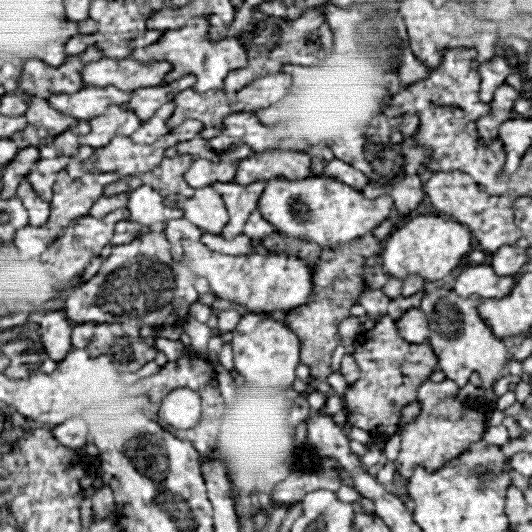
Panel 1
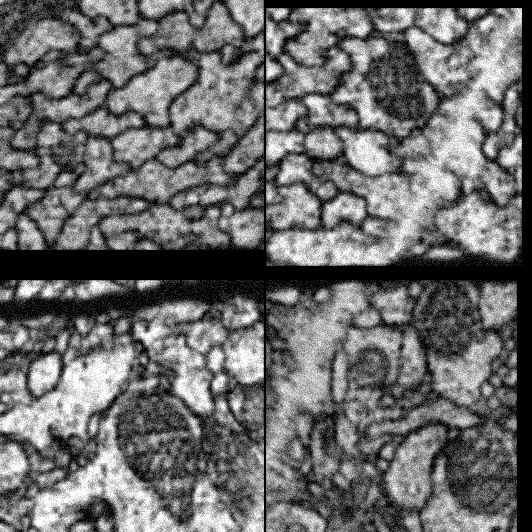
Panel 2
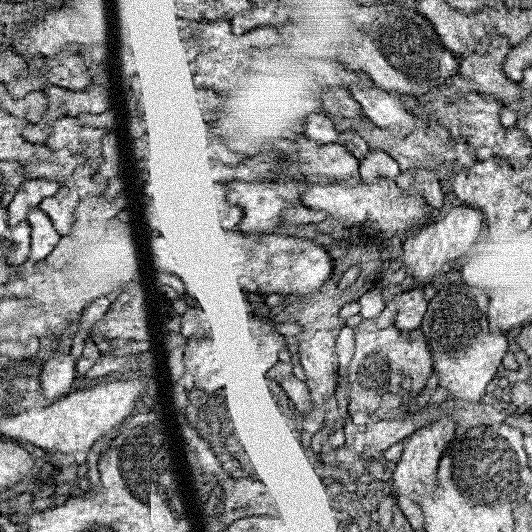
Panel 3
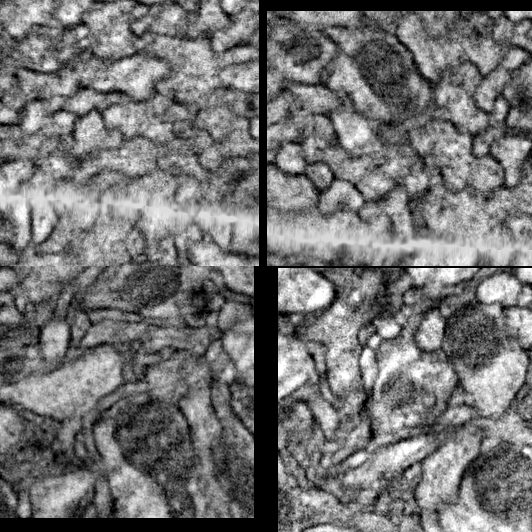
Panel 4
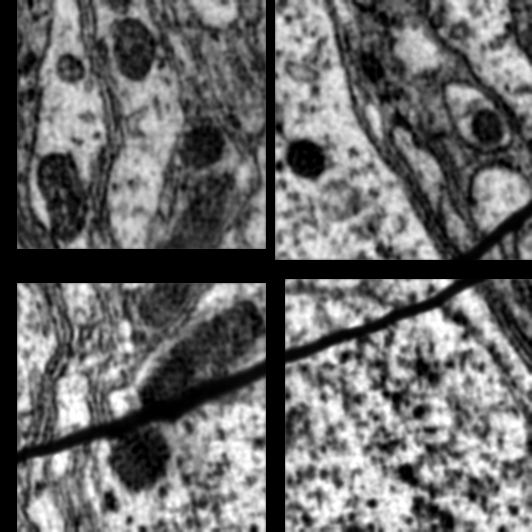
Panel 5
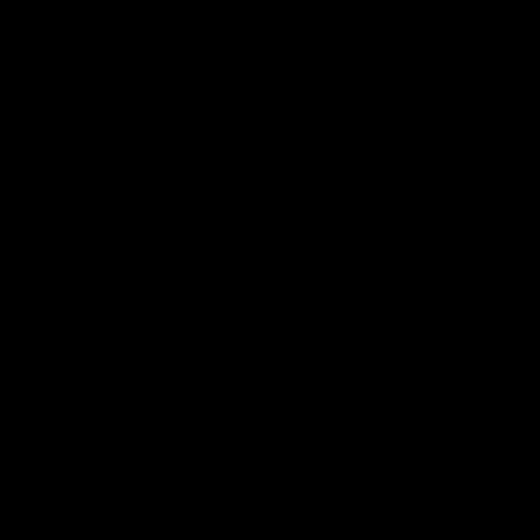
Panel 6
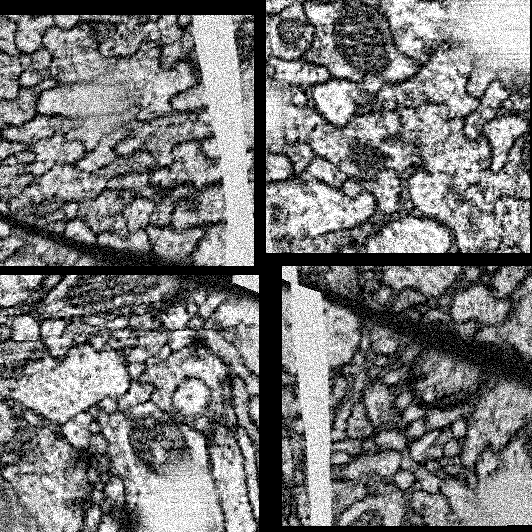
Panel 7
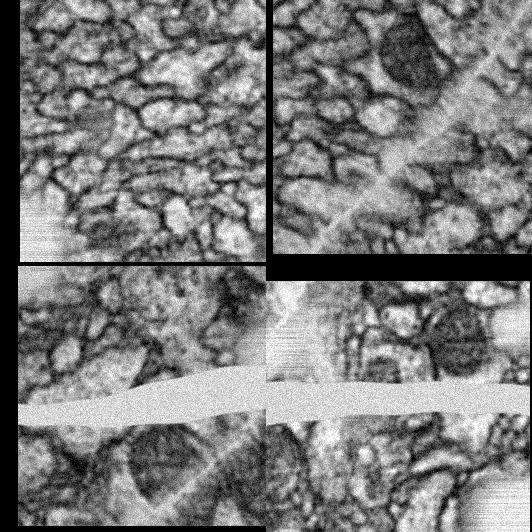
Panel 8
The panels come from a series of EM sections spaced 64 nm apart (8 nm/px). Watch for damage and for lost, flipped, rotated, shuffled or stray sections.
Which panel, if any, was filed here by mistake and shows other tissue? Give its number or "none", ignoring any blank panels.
5

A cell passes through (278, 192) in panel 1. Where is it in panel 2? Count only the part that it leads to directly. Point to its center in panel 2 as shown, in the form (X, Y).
(346, 250)

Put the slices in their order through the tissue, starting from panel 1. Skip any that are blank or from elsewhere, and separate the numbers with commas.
1, 7, 4, 3, 2, 8

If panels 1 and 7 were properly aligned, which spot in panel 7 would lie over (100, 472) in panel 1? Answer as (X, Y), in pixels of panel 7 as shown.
(111, 466)

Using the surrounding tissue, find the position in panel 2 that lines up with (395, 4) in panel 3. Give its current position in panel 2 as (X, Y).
(381, 34)

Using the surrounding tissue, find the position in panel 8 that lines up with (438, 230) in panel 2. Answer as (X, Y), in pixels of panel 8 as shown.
(453, 185)

